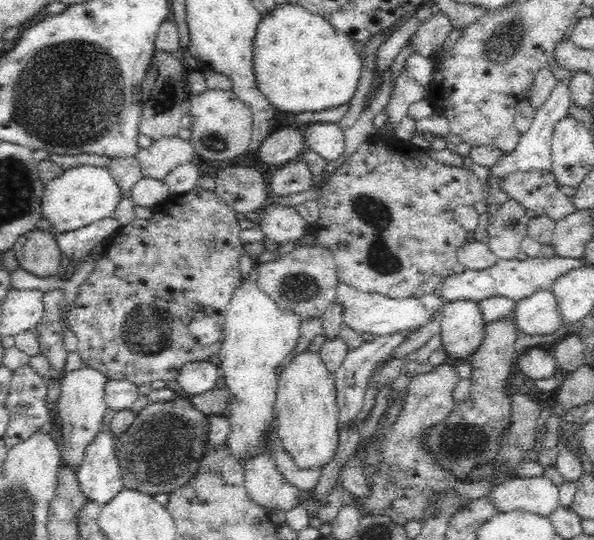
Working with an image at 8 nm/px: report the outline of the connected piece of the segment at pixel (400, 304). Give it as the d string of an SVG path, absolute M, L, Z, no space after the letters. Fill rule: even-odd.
M343 281L337 282L336 299L343 305L343 321L357 331L369 332L376 336L423 327L433 317L433 313L437 313L444 306L444 301L435 293L424 294L421 297L392 298L380 293L359 291Z

